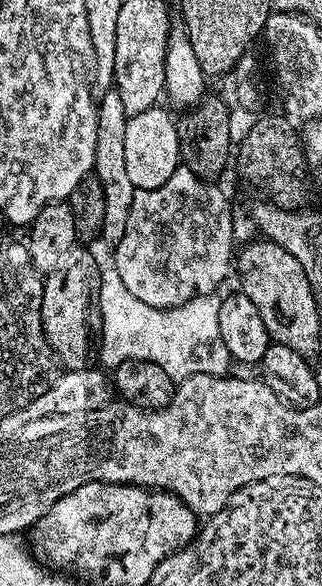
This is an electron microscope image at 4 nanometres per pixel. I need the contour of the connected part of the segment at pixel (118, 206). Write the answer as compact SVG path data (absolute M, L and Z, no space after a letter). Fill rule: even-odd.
M112 89L103 94L98 110L99 121L94 170L104 188L104 199L106 200L105 220L107 222L100 229L99 235L107 237L107 241L116 246L124 238L128 213L131 210L131 203L135 194L135 188L129 179L124 151L124 137L129 119L124 111L124 105L120 101L120 93L117 89Z

